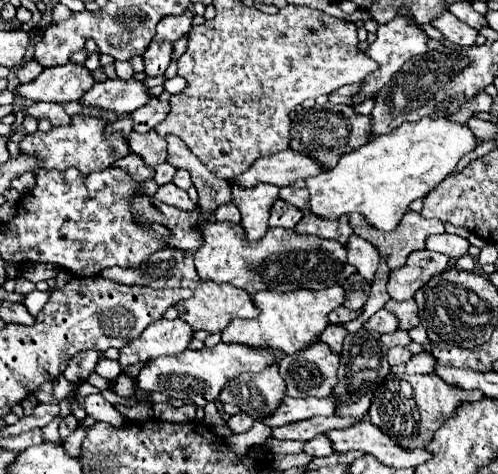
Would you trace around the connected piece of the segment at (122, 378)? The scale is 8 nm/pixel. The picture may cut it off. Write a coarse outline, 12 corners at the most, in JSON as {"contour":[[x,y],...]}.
{"contour":[[118,375],[114,385],[114,393],[120,397],[130,397],[134,393],[132,379],[126,375]]}

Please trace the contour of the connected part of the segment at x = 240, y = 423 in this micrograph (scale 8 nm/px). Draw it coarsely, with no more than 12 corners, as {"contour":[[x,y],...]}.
{"contour":[[236,413],[228,419],[234,433],[244,433],[254,419],[246,413]]}

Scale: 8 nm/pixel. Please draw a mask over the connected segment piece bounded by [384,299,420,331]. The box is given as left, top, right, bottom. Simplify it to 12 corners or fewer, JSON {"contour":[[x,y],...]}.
{"contour":[[388,301],[384,309],[400,319],[400,329],[420,323],[416,301]]}

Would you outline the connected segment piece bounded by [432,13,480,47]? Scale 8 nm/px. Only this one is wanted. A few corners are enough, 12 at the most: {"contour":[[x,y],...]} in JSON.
{"contour":[[452,13],[432,25],[460,47],[472,47],[478,29],[460,23]]}

